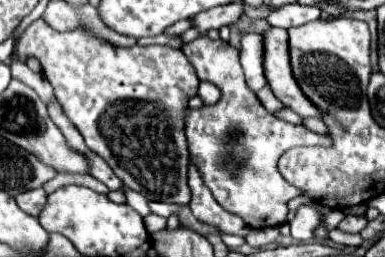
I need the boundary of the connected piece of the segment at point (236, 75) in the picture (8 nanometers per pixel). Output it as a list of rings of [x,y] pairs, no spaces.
[[[202,35],[182,47],[184,55],[196,65],[200,81],[210,81],[222,91],[222,99],[214,105],[186,111],[186,137],[190,159],[198,167],[204,183],[214,199],[232,215],[238,215],[248,227],[282,225],[288,215],[288,199],[298,197],[300,191],[286,183],[276,163],[278,157],[296,145],[330,145],[330,137],[308,131],[302,125],[292,125],[276,119],[264,109],[256,95],[246,87],[238,51],[226,41],[212,41]]]

